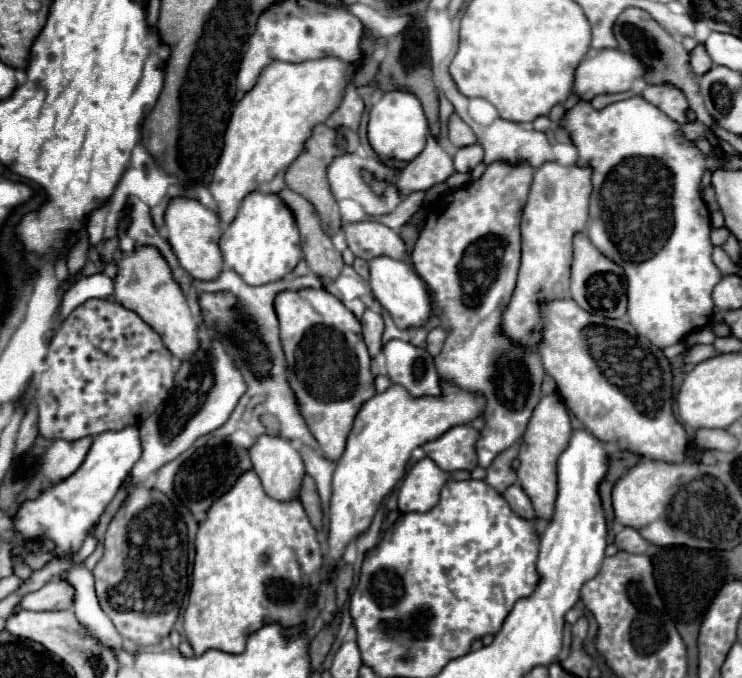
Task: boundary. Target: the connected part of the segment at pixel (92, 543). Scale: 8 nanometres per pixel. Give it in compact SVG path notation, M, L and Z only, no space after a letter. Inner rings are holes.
M90 531L88 537L86 537L86 541L84 541L84 545L82 545L82 549L80 549L78 555L74 557L74 561L84 561L94 549L96 549L96 539L94 539L94 531Z

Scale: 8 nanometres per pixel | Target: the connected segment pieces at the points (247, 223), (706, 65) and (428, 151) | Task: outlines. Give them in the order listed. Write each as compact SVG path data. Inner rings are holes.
M252 191L244 197L238 215L220 237L224 263L234 269L248 285L264 285L282 279L302 259L300 233L292 211L276 193Z
M698 43L698 45L690 51L690 65L692 65L692 69L694 69L696 75L704 75L704 73L712 67L712 59L710 59L710 55L706 53L706 49L704 49L702 43Z
M428 135L424 151L412 159L398 177L398 195L406 199L414 191L426 191L456 173L452 157L442 149L436 137Z

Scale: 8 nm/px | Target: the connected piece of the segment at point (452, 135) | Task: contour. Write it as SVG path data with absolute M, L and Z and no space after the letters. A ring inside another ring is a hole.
M452 113L448 119L448 139L456 145L456 147L466 147L476 143L476 135L474 131L456 115Z

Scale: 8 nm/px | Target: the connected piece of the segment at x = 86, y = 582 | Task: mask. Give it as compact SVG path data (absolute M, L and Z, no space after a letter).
M76 563L76 567L72 567L72 571L66 571L62 579L72 583L74 587L70 609L74 611L76 619L80 619L80 623L84 623L84 627L88 627L88 631L92 631L92 635L96 635L96 639L104 643L104 647L112 647L112 651L116 651L118 655L122 651L122 637L98 605L92 573L86 569L84 563Z

